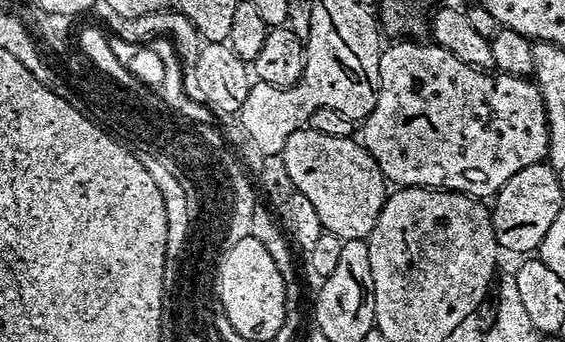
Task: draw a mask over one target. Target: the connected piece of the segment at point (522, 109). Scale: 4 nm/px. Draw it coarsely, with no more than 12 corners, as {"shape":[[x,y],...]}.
{"shape":[[430,40],[380,56],[387,183],[490,200],[549,155],[531,79]]}

